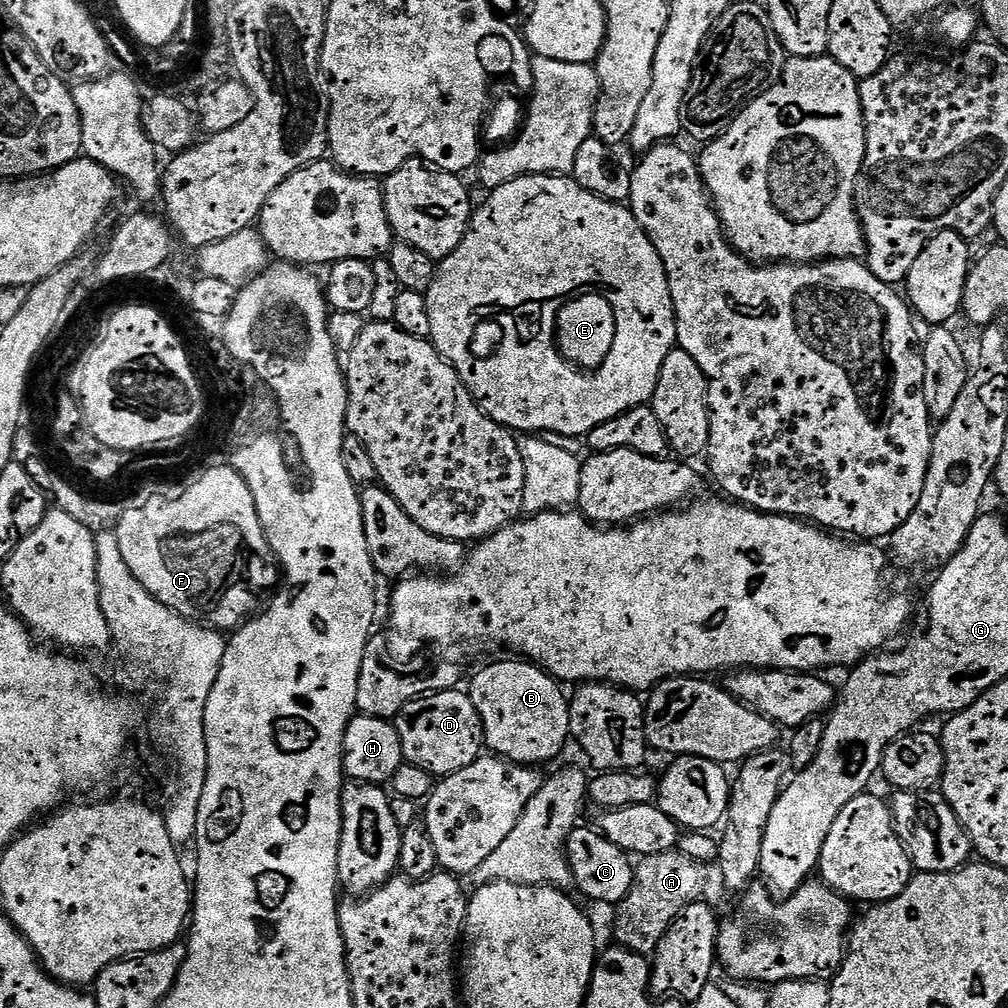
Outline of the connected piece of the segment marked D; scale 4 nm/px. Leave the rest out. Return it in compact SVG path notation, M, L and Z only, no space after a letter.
M460 690L451 692L433 692L431 696L418 696L401 710L395 717L394 723L402 750L407 763L422 766L422 770L432 773L433 777L443 778L470 766L485 751L484 727L480 721L478 710L474 706L471 695L460 693Z

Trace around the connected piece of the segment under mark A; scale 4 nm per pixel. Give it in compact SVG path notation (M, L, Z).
M679 849L641 857L635 865L635 881L623 902L615 907L614 936L619 947L643 956L653 955L670 926L690 905L697 903L708 884L708 868L687 858Z

